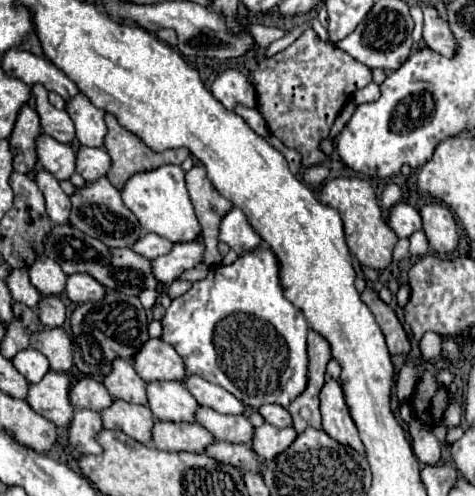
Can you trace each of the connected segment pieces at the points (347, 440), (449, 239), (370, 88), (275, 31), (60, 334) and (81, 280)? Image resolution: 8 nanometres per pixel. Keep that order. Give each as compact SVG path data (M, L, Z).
M327 380L321 390L321 416L323 430L343 446L351 446L357 452L365 452L363 442L359 440L357 426L349 414L345 394L337 380Z
M427 204L421 208L421 218L429 246L441 256L453 254L459 246L459 234L449 208L443 204Z
M371 82L371 84L367 84L365 88L361 88L361 90L359 90L359 92L353 96L353 102L355 102L355 104L375 102L379 96L381 96L381 92L379 92L379 86L377 86L375 82Z
M253 24L251 26L251 34L255 36L257 46L267 48L271 42L279 40L285 34L285 30L281 30L281 28L267 28L267 26L261 26L261 24Z
M43 328L31 336L31 348L47 356L55 372L69 372L73 366L73 346L63 328Z
M71 274L67 280L67 296L75 304L87 304L95 300L103 300L105 288L91 278L89 274Z

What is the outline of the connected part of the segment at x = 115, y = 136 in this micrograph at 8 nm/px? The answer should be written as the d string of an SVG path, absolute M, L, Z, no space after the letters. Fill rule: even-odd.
M105 114L105 122L109 128L105 148L113 160L107 178L117 190L123 190L123 186L135 172L149 172L163 164L181 164L189 156L187 148L165 152L149 150L137 136L127 132L113 114Z

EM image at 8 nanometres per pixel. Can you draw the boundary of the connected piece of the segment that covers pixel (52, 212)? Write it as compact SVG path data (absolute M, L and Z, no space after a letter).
M39 170L35 174L35 182L41 188L45 202L47 202L47 214L53 224L67 224L71 226L71 198L61 190L59 182L47 172Z

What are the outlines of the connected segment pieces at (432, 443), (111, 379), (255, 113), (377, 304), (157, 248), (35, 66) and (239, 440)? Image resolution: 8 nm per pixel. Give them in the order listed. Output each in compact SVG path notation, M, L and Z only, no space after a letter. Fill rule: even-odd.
M419 420L411 422L409 428L411 434L411 446L413 446L413 454L417 456L417 460L421 464L429 464L435 466L441 460L441 444L435 438L435 434L431 432L431 428L423 426Z
M129 360L113 362L113 372L105 378L105 388L113 398L121 398L131 404L147 404L147 382L139 378Z
M237 104L235 106L235 112L249 124L249 128L255 132L255 134L259 134L259 136L263 136L263 138L267 138L267 126L265 126L265 120L263 120L263 116L259 114L259 110L257 108L243 108L241 104Z
M369 286L361 292L361 300L367 304L371 314L375 316L375 320L377 320L377 324L379 324L383 336L385 336L389 354L407 354L411 350L411 342L409 342L401 322L397 320L393 308L387 306L379 298L379 294L373 288L369 288Z
M145 234L143 238L139 238L133 244L133 250L149 260L155 260L155 258L171 252L171 248L173 248L173 242L169 242L167 238L159 236L159 234Z
M15 48L5 52L1 66L9 76L15 76L29 86L41 82L47 90L55 90L65 102L71 96L79 94L77 84L73 80L69 80L55 64L51 64L39 56L33 56L29 52L15 50Z
M199 406L195 418L217 440L223 440L229 444L249 444L253 440L255 428L247 416L225 416L207 406Z

